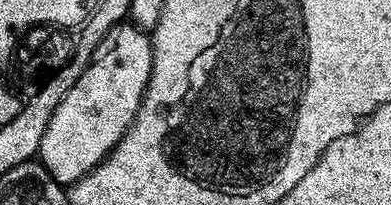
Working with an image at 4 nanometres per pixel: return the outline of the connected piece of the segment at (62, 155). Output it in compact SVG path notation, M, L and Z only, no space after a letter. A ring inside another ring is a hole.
M131 23L116 25L98 43L86 71L66 91L46 135L42 135L38 160L59 185L71 187L106 160L109 151L134 123L152 70L152 39Z

